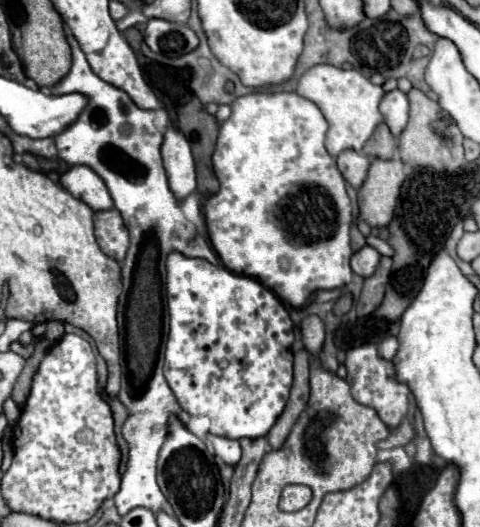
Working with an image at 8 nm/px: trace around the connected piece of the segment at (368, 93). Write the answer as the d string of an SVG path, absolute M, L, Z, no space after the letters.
M314 65L300 79L296 93L318 105L322 115L328 121L326 133L326 149L330 155L338 155L344 149L360 151L366 139L374 133L378 123L382 123L382 113L378 111L378 103L384 97L384 89L374 85L356 69L340 69L334 65Z

